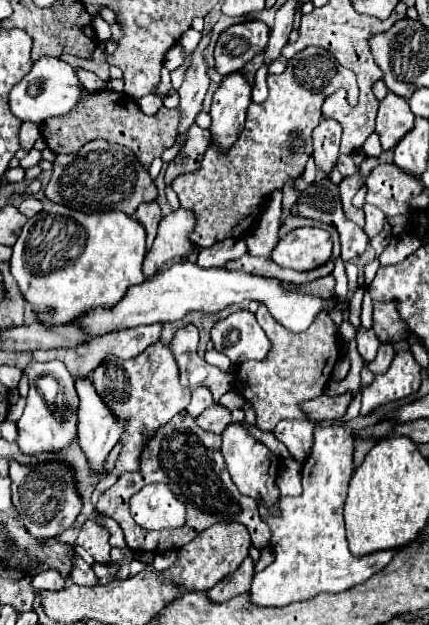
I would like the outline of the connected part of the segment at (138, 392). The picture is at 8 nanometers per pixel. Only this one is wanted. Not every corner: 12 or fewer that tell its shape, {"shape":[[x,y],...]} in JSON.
{"shape":[[169,347],[93,371],[97,393],[127,421],[119,463],[97,501],[121,473],[139,469],[143,443],[187,409]]}

